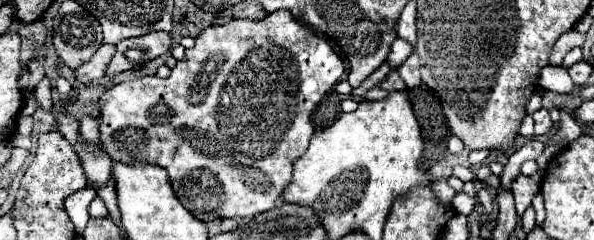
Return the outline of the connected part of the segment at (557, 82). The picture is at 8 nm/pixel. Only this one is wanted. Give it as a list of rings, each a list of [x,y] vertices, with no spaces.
[[[547,65],[541,71],[539,87],[555,91],[555,93],[569,93],[575,85],[573,85],[573,81],[571,81],[571,77],[563,65]]]

